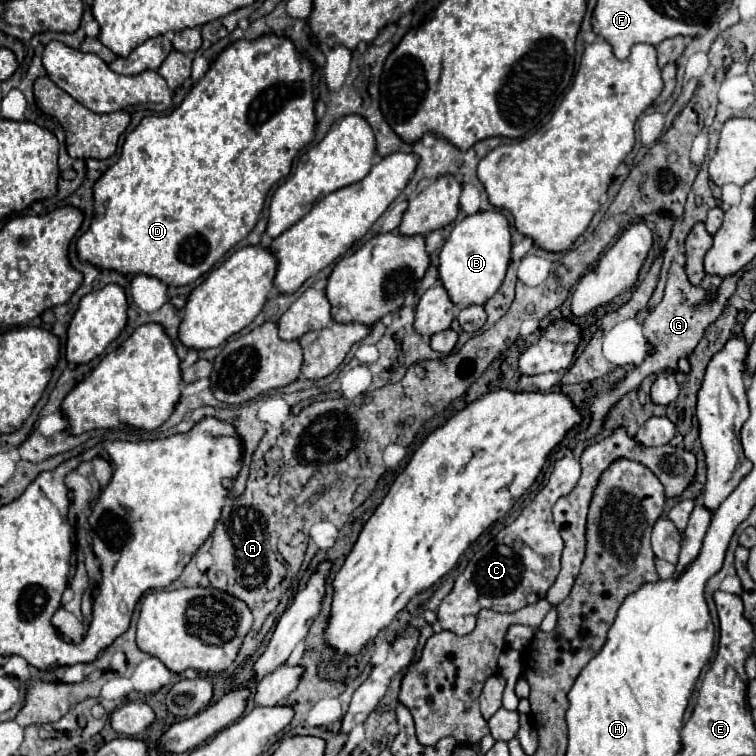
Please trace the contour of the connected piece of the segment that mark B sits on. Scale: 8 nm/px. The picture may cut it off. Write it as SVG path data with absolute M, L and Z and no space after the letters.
M498 210L476 212L452 228L440 252L438 276L456 308L482 306L500 288L510 264L510 246L508 220Z

